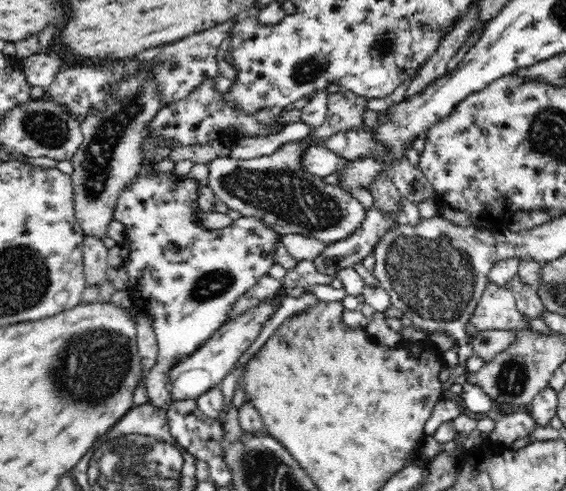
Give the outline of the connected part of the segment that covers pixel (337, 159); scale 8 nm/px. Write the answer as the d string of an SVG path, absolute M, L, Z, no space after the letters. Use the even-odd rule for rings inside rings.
M309 146L304 152L302 167L311 175L327 177L346 167L348 161L323 146Z

